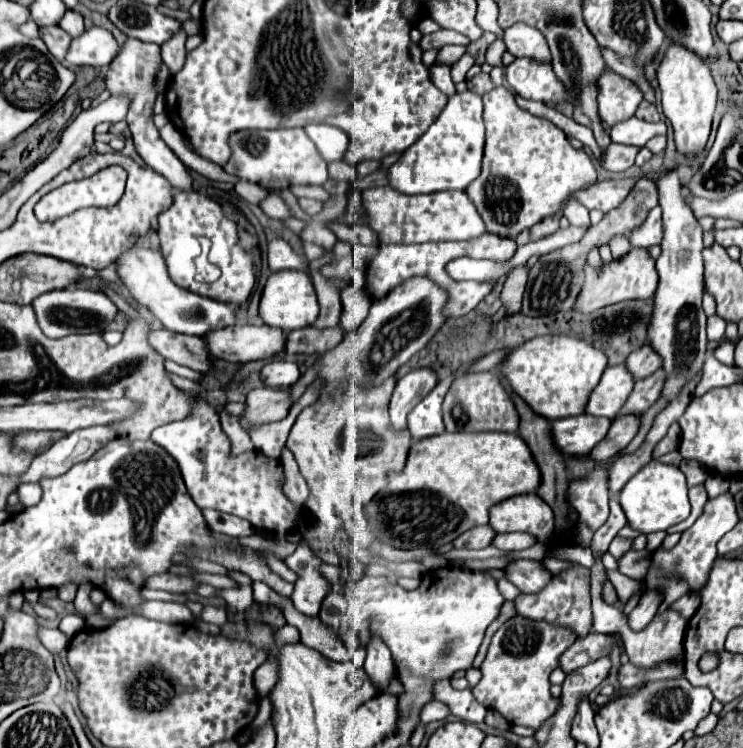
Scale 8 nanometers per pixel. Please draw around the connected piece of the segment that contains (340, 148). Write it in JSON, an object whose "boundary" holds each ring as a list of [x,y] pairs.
{"boundary":[[[308,124],[308,126],[294,126],[294,128],[302,128],[308,134],[308,138],[316,144],[316,148],[320,150],[326,162],[344,158],[348,148],[348,136],[344,130],[330,124]]]}

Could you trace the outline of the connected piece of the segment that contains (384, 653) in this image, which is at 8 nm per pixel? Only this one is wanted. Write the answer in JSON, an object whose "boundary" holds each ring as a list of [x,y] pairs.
{"boundary":[[[370,636],[370,642],[366,644],[366,662],[364,670],[372,678],[372,682],[378,686],[380,692],[386,690],[388,680],[394,676],[394,660],[388,652],[388,646],[384,640],[376,640],[376,636]]]}

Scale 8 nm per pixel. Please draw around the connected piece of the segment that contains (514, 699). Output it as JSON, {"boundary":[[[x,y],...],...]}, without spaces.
{"boundary":[[[514,616],[504,622],[492,636],[488,654],[480,666],[482,678],[472,688],[472,694],[486,708],[498,710],[510,724],[538,730],[544,720],[556,714],[560,700],[552,696],[548,676],[558,666],[560,654],[576,640],[566,628],[536,622],[524,616]]]}

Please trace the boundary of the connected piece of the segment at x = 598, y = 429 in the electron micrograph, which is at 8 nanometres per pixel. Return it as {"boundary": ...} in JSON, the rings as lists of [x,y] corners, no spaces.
{"boundary":[[[580,414],[552,422],[552,436],[564,456],[588,454],[600,440],[604,440],[610,420]]]}

